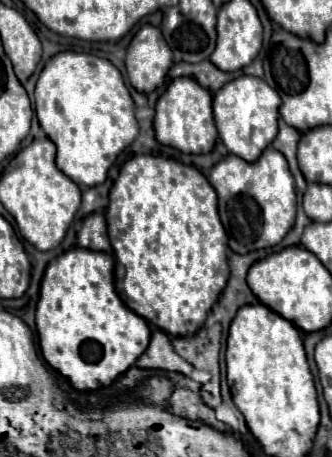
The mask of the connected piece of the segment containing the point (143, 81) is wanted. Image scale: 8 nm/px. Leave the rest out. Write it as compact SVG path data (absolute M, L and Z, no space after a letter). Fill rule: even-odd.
M143 25L127 49L127 77L139 93L155 91L173 65L173 55L159 27Z

